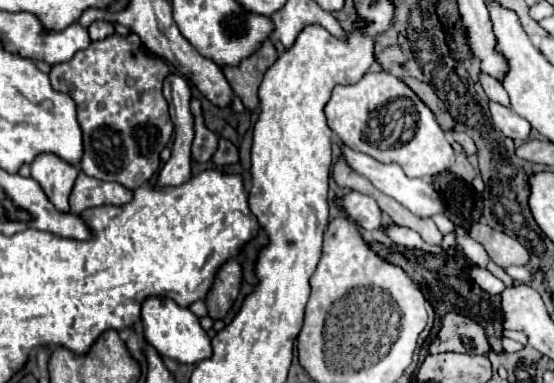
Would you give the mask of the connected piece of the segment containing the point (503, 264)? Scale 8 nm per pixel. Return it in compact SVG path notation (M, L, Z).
M474 222L468 228L468 234L472 240L480 242L486 248L490 260L496 262L500 268L524 266L530 258L528 250L516 238L510 238L500 230L494 230L482 222Z

